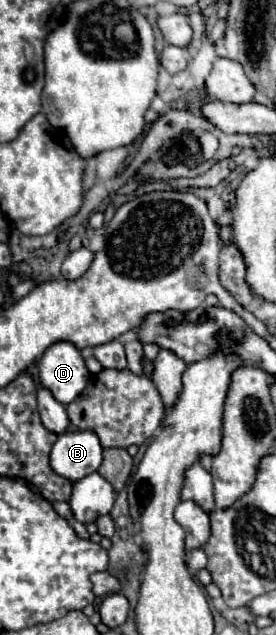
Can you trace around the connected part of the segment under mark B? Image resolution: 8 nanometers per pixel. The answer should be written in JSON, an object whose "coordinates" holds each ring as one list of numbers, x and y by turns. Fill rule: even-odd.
{"coordinates":[[66,432,60,434,50,452,52,470,70,480,78,482,84,476,98,470,102,462,102,446,94,432]]}

